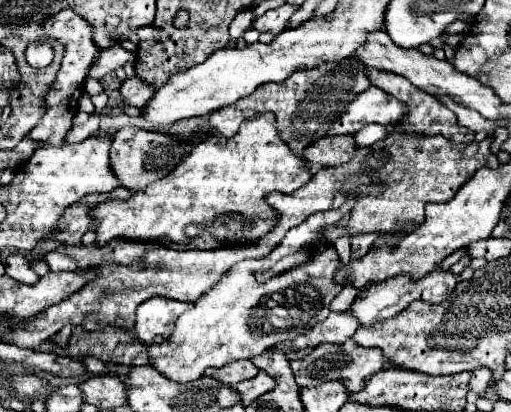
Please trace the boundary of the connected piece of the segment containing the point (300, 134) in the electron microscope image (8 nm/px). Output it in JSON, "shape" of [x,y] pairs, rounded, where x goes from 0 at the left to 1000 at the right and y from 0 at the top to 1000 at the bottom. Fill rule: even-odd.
{"shape":[[[693,136],[669,150],[634,150],[630,160],[575,175],[560,199],[505,209],[505,218],[497,218],[489,238],[474,238],[474,248],[458,248],[458,257],[446,257],[442,267],[415,272],[411,301],[427,325],[450,335],[462,325],[466,301],[481,286],[493,286],[513,272],[536,272],[552,340],[564,345],[568,359],[579,364],[579,374],[591,374],[607,345],[618,345],[622,335],[642,325],[646,306],[654,301],[654,286],[661,286],[661,277],[677,267],[693,233],[701,223],[712,223],[724,204],[724,189],[716,189],[716,160],[693,150]]]}

